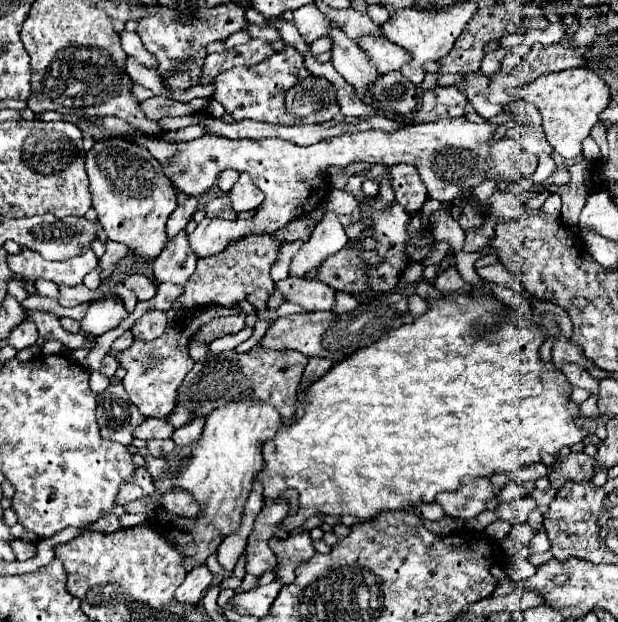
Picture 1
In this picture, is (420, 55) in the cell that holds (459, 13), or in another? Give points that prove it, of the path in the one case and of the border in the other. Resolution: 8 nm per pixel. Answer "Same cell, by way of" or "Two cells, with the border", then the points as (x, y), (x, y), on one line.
Same cell, by way of (440, 33)

